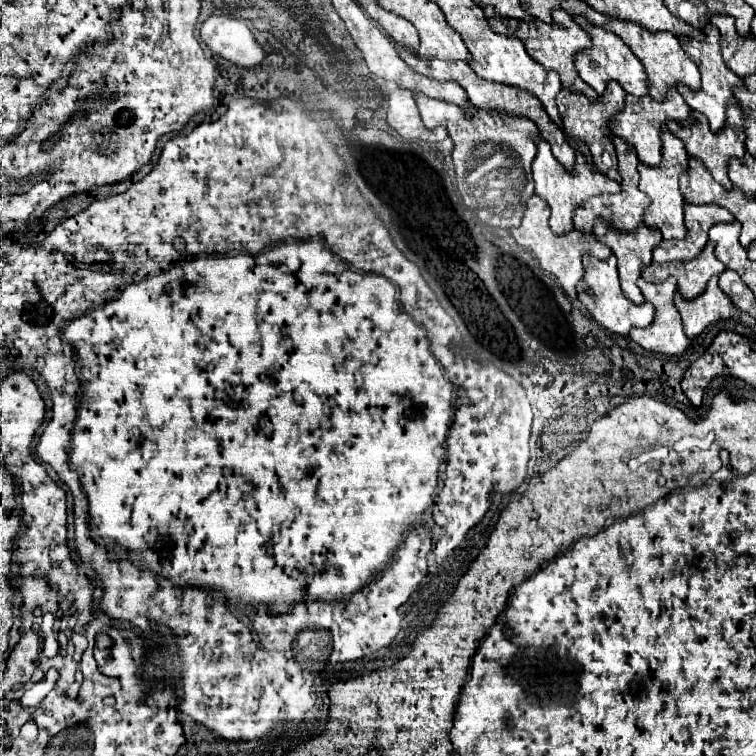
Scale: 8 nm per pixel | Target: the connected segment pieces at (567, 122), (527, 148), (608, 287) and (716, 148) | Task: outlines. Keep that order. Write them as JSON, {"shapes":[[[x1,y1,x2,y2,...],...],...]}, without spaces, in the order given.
{"shapes":[[[609,80,609,88,605,88,605,92,597,98,597,102,591,102,585,94,569,92,567,88,561,88,561,92,557,94,557,108,559,108,559,116,563,120,565,136,585,144,589,148,589,152,593,154,593,162,597,164,597,168,615,182,621,182,621,176,617,172,615,148,609,140,609,134,611,134,609,118,613,114,617,114,619,110,623,110,623,106,625,106,625,90,619,84,613,84,613,80]],[[417,94,415,100,425,126,443,126,453,138,457,188,465,206,473,210,481,222,495,228,509,230,521,224,525,204,533,196,531,162,537,154,537,146,529,138,537,134,533,120,525,120,525,116,505,116,503,112,481,112,475,106,465,112,457,104,433,100,421,94]],[[585,254,583,256,583,268,585,268,585,276,581,280,581,284,577,286,577,294,579,300,587,306,587,310,591,312,591,316,607,330,617,332,621,336,627,336,631,328,645,328,653,322,655,316,655,308,649,302,643,304,633,304,631,300,625,298,625,294,621,292,619,286,619,276,617,276,617,260,611,254,607,260,599,260,595,256]],[[729,108,729,124,725,124,725,132,711,132,709,128,709,122,705,120,705,116,701,116,697,112,697,118,701,120,701,124,693,124,693,128,681,128,681,124,673,124,673,120,669,120,667,128,685,142,685,148,687,148,687,154,693,156,693,158,699,158,707,168,709,172,713,174,713,178,725,186,727,190,731,190,731,180,727,176,727,164,729,164,729,158,739,158,743,160,745,156,745,130,743,130,743,112,741,108]]]}

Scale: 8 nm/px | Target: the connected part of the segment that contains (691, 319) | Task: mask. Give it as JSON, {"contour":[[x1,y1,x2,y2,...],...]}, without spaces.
{"contour":[[717,276,709,280,709,286,697,300,681,300,681,294,675,294,675,306,681,314,685,334,689,338,699,336,709,324,723,318,739,318,739,310,733,306,729,296,717,286]]}

